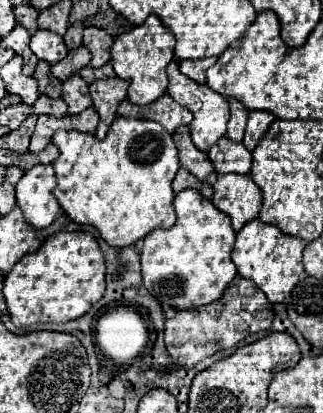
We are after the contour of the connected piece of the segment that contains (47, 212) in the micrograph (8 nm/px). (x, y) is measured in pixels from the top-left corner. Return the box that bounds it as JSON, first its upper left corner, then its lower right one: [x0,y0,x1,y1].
[16,165,60,229]

